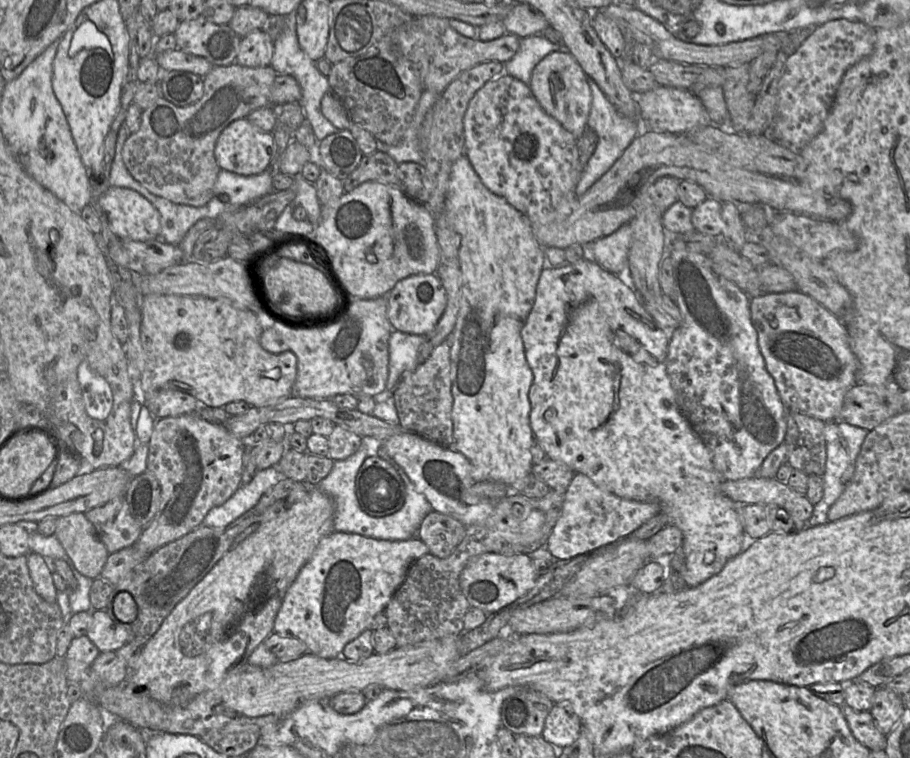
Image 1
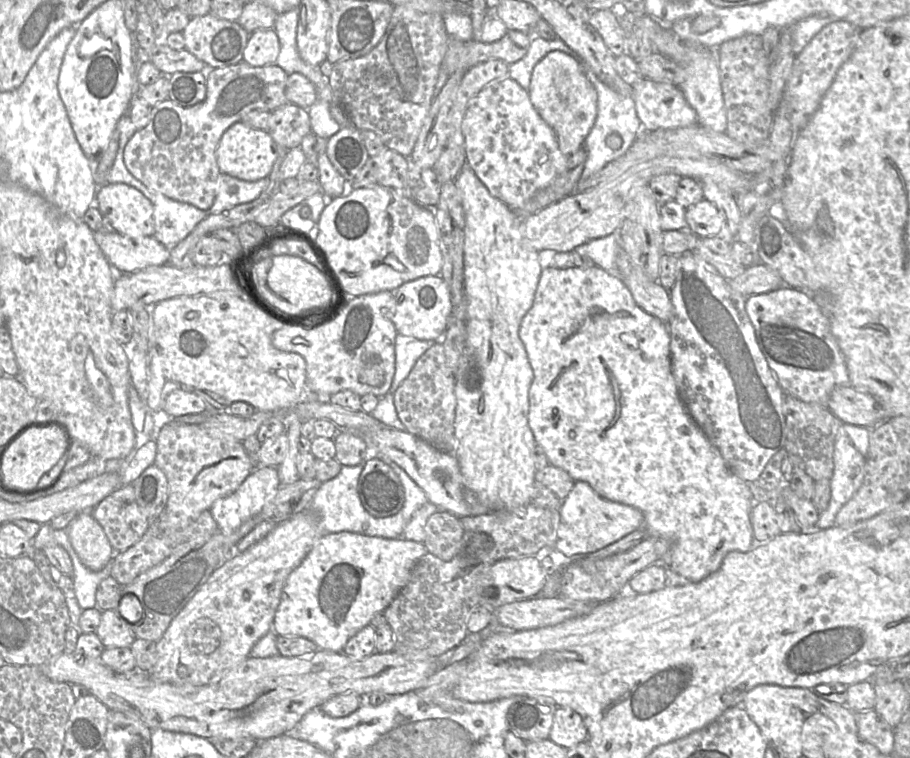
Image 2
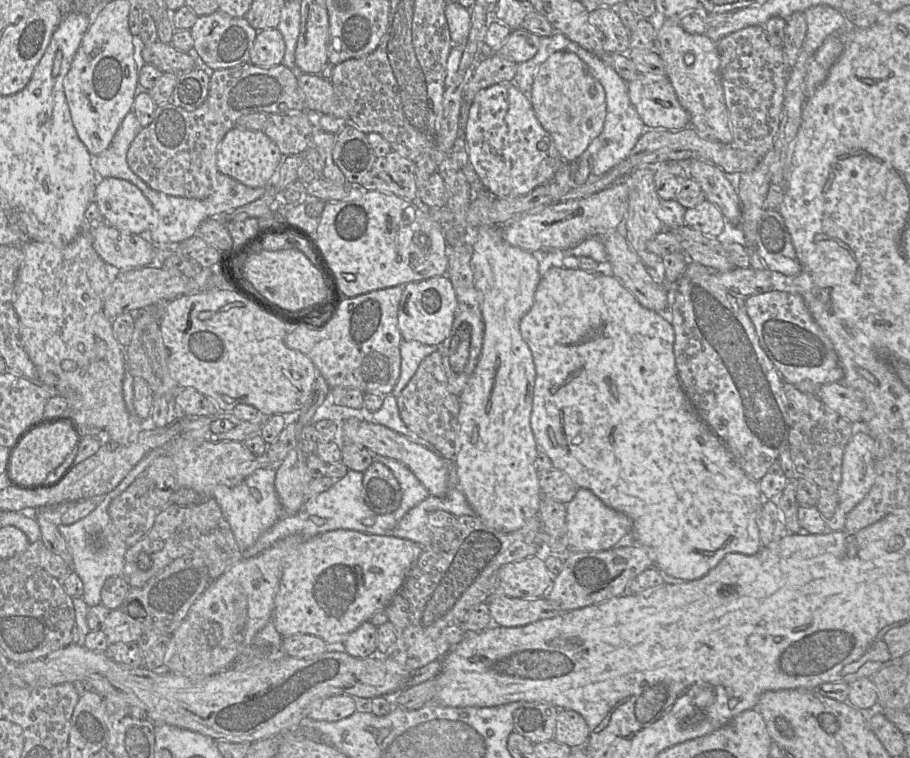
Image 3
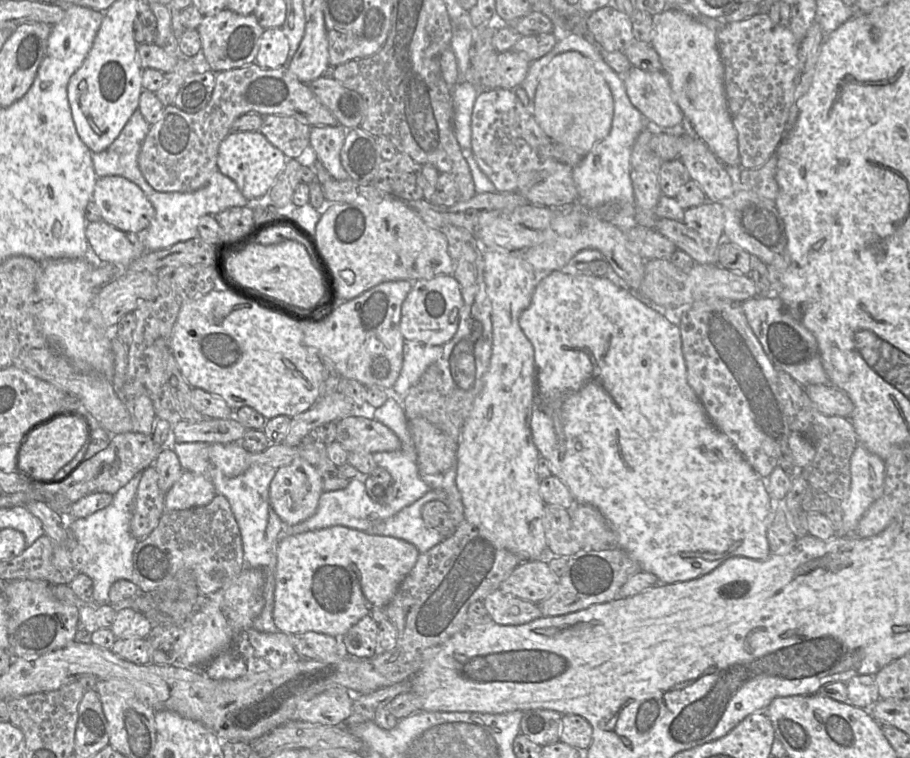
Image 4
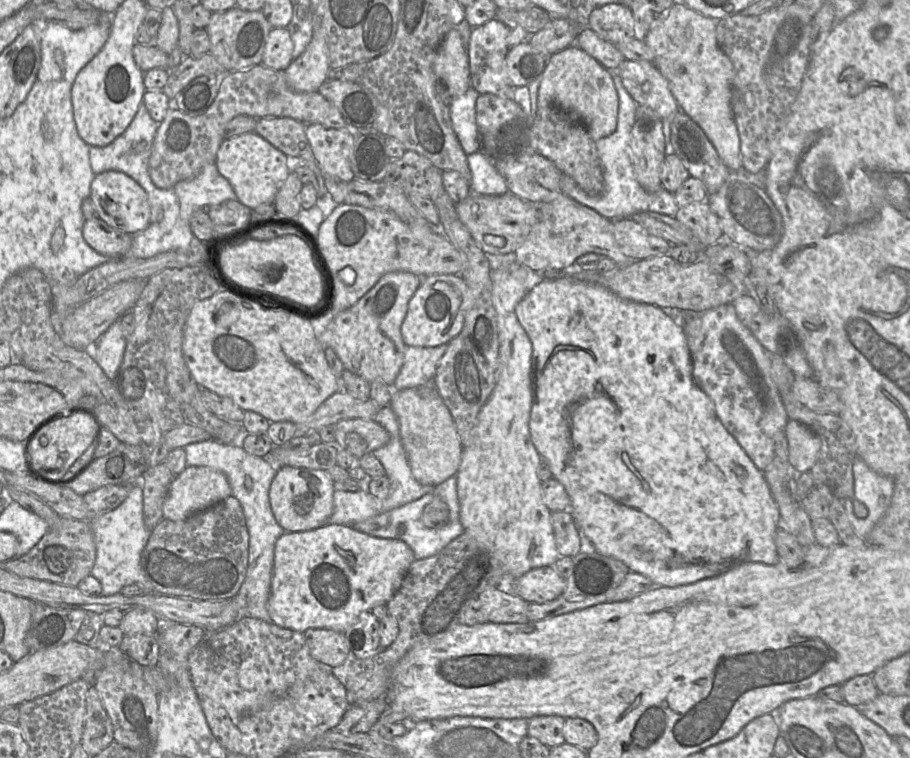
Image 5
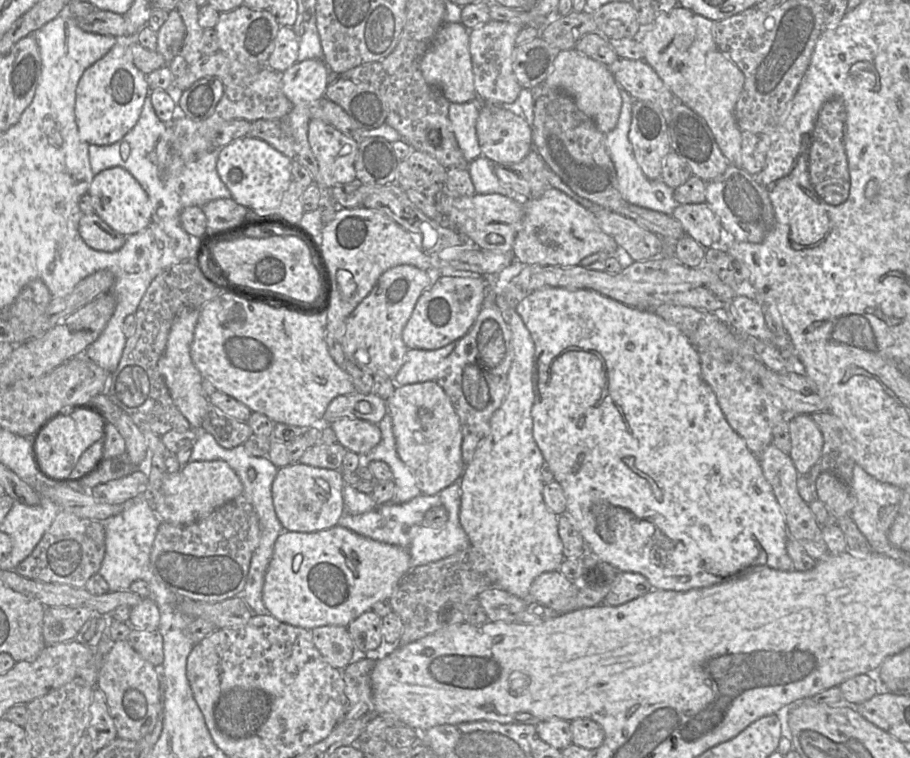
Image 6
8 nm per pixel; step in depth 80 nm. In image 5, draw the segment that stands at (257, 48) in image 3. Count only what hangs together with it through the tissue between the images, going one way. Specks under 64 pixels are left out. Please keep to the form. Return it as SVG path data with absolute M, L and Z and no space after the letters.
M272 28L261 64L267 68L284 71L293 60L294 43L286 28Z

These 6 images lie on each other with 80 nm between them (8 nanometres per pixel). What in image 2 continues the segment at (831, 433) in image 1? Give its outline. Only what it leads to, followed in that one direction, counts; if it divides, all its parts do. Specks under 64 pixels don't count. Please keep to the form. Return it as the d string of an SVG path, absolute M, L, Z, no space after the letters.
M843 423L838 430L834 443L834 471L830 479L831 498L828 507L820 512L816 529L827 529L835 525L835 517L863 483L865 465L870 442L870 428Z

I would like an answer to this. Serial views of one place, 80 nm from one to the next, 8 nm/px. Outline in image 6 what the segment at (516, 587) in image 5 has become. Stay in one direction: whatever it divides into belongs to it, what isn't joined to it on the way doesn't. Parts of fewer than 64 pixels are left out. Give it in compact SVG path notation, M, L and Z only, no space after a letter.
M559 570L537 576L530 587L530 601L552 608L559 614L577 610L578 589Z

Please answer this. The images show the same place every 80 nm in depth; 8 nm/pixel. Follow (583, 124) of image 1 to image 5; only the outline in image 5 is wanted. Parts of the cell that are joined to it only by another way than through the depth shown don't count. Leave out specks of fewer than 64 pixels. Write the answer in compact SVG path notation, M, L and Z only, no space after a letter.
M571 45L550 56L541 76L537 110L559 108L581 121L594 141L611 135L618 120L619 98L611 73L585 51Z

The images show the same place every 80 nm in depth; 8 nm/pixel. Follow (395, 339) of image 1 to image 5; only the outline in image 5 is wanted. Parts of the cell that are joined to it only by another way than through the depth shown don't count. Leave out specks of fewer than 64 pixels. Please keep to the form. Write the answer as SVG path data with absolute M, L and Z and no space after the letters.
M448 344L437 347L406 346L402 367L390 385L393 391L433 385L438 362L447 348Z

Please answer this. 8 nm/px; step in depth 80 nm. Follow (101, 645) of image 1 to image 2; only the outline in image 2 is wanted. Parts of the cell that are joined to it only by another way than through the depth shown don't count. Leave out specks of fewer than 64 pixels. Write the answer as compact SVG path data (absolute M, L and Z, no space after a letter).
M121 595L112 601L112 609L101 612L101 621L95 634L105 648L130 647L136 637L132 631L131 623L123 619L118 613L118 604Z

